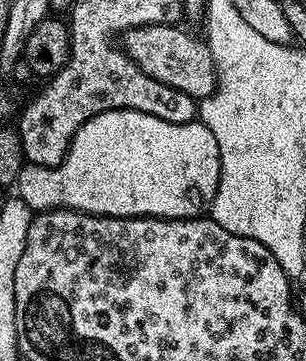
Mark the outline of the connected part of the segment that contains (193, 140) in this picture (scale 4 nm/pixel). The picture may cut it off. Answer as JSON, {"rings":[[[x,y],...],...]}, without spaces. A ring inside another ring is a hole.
{"rings":[[[107,110],[77,131],[60,166],[24,165],[17,194],[33,212],[79,210],[102,218],[198,218],[215,199],[218,183],[217,140],[202,122],[169,124],[136,110]]]}

